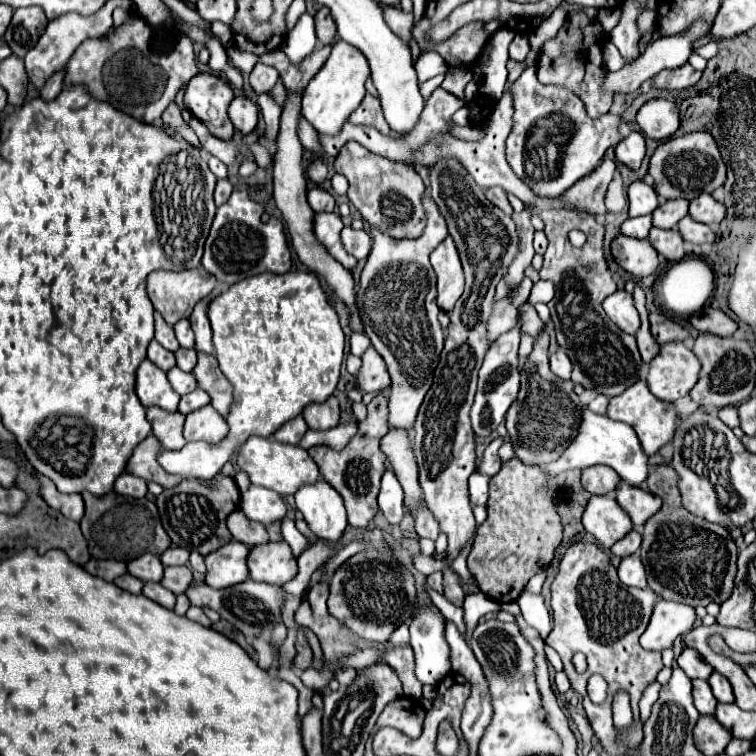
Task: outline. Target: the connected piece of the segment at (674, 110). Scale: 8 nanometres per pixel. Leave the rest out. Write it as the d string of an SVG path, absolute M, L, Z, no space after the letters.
M648 100L636 114L636 122L644 136L652 140L666 140L680 128L678 106L670 100Z

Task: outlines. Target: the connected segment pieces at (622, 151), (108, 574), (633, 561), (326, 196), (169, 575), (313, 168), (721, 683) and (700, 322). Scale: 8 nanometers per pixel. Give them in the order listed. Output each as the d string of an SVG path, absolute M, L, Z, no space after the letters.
M632 132L628 138L624 138L616 148L616 160L620 164L626 164L632 170L638 170L642 164L642 158L646 154L646 144L644 144L644 136L640 132Z
M90 560L88 564L84 564L84 570L90 572L92 576L98 576L102 580L112 582L114 578L118 578L122 572L126 572L126 564L122 562L114 562L114 560Z
M632 554L628 558L622 558L620 566L618 566L618 576L626 586L636 586L636 588L644 588L646 586L646 570L640 562L640 554Z
M320 186L310 188L310 192L308 192L308 202L310 202L310 206L312 206L314 212L332 212L334 206L336 206L336 204L334 204L334 196L332 196L330 192L322 190Z
M168 566L164 568L162 586L174 594L182 594L192 582L192 570L188 566Z
M316 160L314 164L310 164L310 168L308 168L306 172L308 172L308 178L310 178L312 182L320 184L320 182L324 182L324 178L326 178L326 174L328 174L328 168L326 168L326 164L324 164L322 160Z
M714 672L708 678L708 684L712 686L712 692L718 702L734 702L734 692L732 692L732 686L726 676L720 676L718 672Z
M704 308L696 314L692 314L690 324L698 332L708 332L708 334L716 334L716 336L732 336L734 330L738 328L736 322L730 320L722 310L710 310L710 308Z

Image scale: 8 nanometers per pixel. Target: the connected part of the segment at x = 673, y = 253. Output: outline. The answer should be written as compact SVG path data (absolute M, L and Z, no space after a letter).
M652 228L648 242L656 248L658 254L662 254L670 262L678 262L684 258L684 240L678 230Z

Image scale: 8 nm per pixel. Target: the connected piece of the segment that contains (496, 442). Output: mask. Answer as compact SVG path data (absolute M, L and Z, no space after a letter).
M500 436L500 438L494 438L494 440L490 442L490 446L486 448L484 460L482 460L482 464L478 466L478 470L484 472L486 476L494 476L494 474L500 470L502 462L500 462L500 456L498 456L498 448L500 448L504 442L506 442L506 438Z

